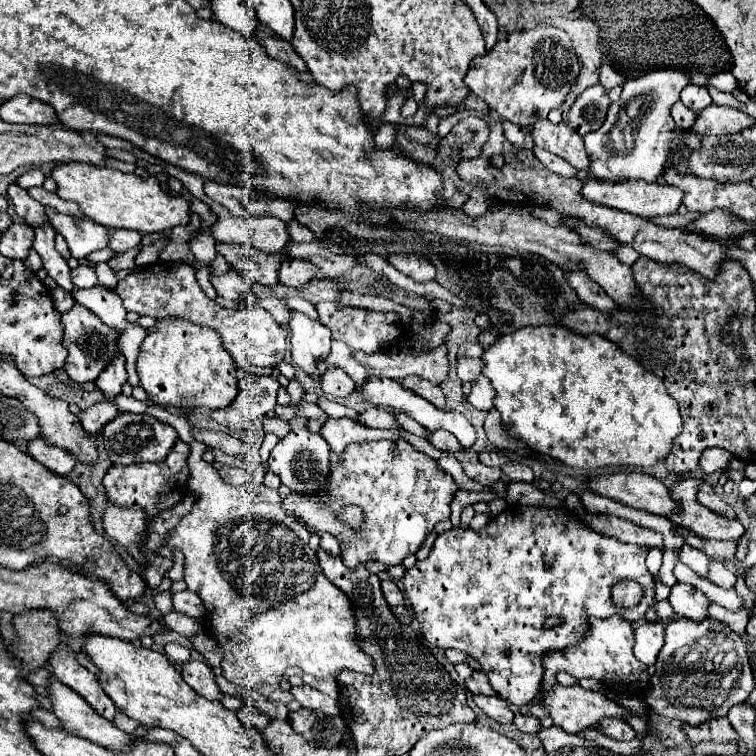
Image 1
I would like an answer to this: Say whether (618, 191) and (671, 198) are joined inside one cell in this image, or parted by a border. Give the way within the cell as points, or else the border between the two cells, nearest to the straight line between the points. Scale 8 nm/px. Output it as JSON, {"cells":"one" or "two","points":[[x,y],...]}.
{"cells":"one","points":[[649,198]]}

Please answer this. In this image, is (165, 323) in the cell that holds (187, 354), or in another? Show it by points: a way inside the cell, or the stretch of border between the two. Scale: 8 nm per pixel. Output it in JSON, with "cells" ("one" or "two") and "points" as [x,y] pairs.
{"cells":"one","points":[[173,338]]}

